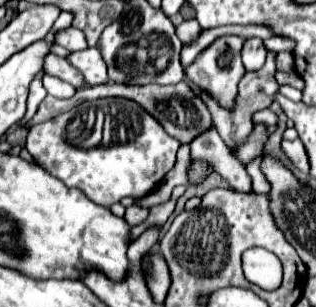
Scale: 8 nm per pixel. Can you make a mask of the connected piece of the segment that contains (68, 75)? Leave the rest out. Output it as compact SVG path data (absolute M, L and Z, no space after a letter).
M51 53L51 57L47 57L47 61L45 61L43 67L45 67L47 73L51 73L53 77L59 77L59 79L63 79L63 81L67 81L67 83L73 85L75 89L79 89L79 87L85 85L83 75L81 75L67 59L61 59L61 57L57 57L57 55Z

